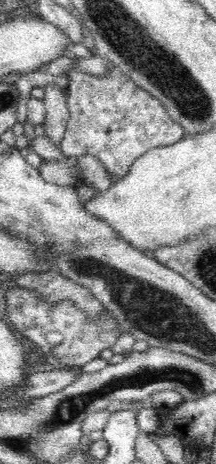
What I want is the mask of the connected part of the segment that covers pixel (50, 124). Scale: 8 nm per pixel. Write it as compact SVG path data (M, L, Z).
M56 84L45 86L43 104L46 106L46 118L43 122L44 134L52 143L61 144L70 112L67 106L66 92Z

